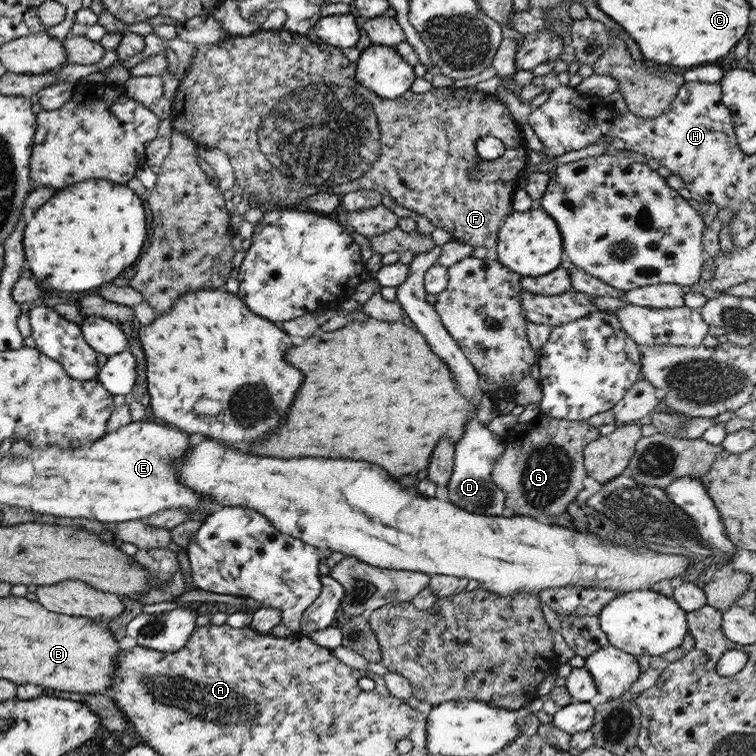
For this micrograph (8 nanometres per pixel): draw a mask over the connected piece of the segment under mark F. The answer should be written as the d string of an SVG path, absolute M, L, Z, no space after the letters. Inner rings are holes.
M282 28L268 31L257 29L256 32L247 36L227 36L213 44L199 45L196 48L196 54L191 56L189 68L185 70L183 78L179 81L173 102L169 110L171 130L181 136L187 136L199 148L215 148L224 152L234 170L235 184L243 189L244 197L255 196L259 204L269 202L269 204L274 204L274 207L299 209L301 200L317 193L341 196L359 189L377 191L382 196L389 196L396 205L415 213L415 217L424 216L434 225L434 228L446 230L451 240L469 245L473 249L487 248L490 253L497 240L498 228L502 225L504 218L512 212L511 200L519 187L519 179L524 176L528 161L529 149L521 134L521 125L509 116L503 104L499 104L492 94L481 92L473 87L448 87L431 88L424 94L407 91L401 97L383 99L355 81L355 64L345 57L343 50L325 43L316 45L309 35L300 35ZM484 136L492 136L503 143L505 151L501 156L493 160L483 160L477 155L475 142ZM473 169L477 169L482 176L470 178L470 172Z

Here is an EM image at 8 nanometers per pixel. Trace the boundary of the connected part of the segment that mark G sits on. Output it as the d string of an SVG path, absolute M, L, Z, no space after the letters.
M542 412L527 423L516 422L506 430L503 437L504 451L493 463L491 471L493 482L496 482L496 485L505 491L504 506L511 508L511 512L515 515L531 518L563 514L569 502L577 496L579 490L583 489L581 480L586 476L583 464L584 446L599 437L598 427L587 424L585 420L559 420Z

